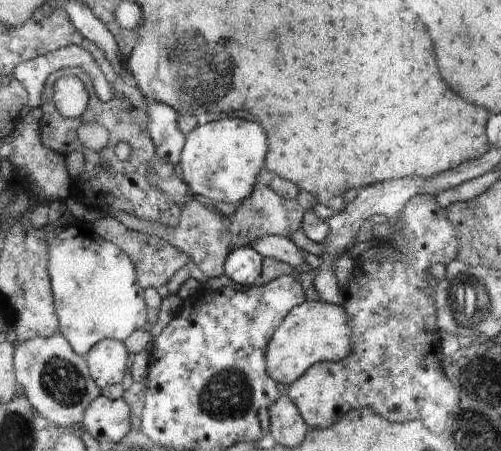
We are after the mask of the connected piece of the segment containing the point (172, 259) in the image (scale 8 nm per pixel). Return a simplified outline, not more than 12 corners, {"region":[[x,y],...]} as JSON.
{"region":[[110,215],[92,223],[139,263],[142,287],[166,285],[188,255]]}

